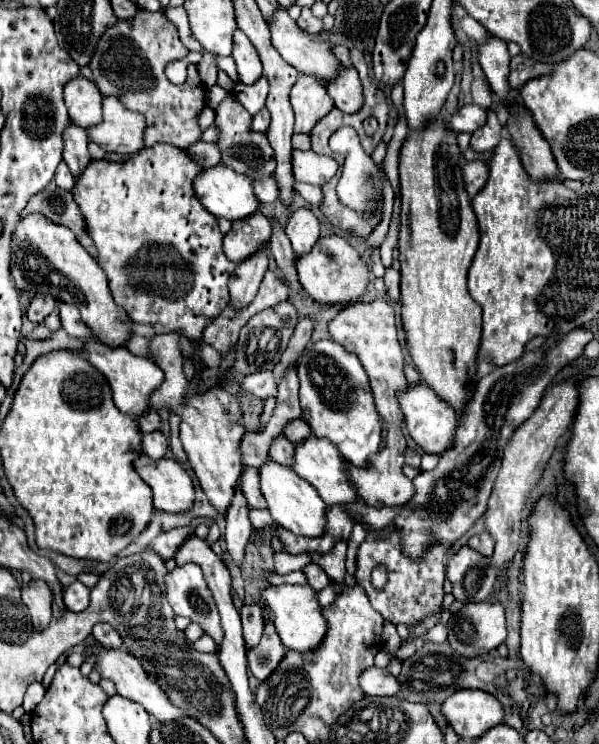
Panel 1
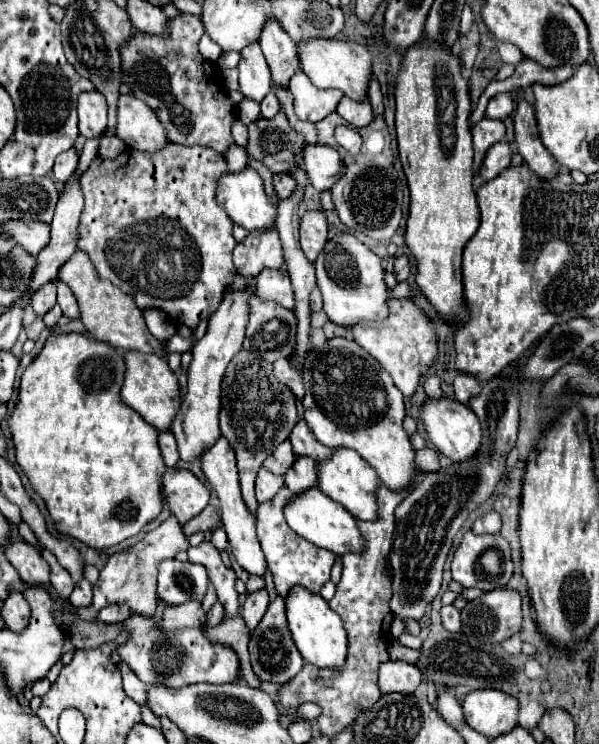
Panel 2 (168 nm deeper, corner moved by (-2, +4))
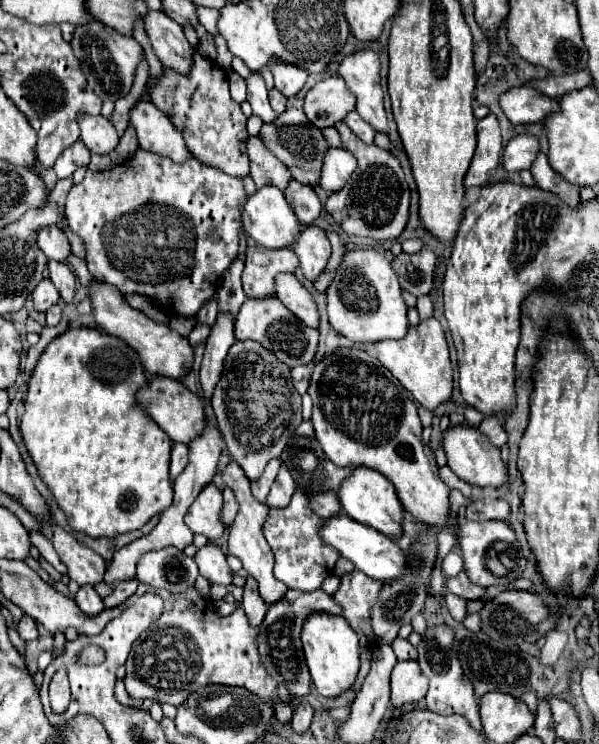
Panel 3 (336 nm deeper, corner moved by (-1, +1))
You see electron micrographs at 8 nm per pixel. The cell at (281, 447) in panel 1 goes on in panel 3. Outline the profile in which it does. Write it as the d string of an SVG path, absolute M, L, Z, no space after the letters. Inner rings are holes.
M325 492L325 494L309 494L309 502L311 508L323 516L323 518L333 518L337 514L341 514L341 506L339 506L339 498L335 492Z

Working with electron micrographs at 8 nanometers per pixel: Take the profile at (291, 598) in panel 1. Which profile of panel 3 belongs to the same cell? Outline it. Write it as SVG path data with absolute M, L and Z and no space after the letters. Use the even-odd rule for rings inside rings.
M311 614L301 632L305 660L317 692L325 698L337 698L353 688L359 674L359 636L341 616Z

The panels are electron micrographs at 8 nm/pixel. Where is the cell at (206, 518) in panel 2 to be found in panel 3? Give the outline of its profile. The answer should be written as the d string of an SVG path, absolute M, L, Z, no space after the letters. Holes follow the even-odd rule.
M225 488L223 494L227 494L227 502L225 502L225 506L223 506L223 522L225 522L225 524L231 524L231 522L235 520L235 514L237 514L239 506L237 506L237 502L235 502L235 494L233 494L229 488Z

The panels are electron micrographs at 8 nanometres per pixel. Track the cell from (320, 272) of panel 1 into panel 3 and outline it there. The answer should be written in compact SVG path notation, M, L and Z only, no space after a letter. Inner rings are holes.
M375 250L347 252L327 290L329 322L345 338L361 344L375 344L379 340L399 340L409 330L407 304L397 280L397 274L387 258Z

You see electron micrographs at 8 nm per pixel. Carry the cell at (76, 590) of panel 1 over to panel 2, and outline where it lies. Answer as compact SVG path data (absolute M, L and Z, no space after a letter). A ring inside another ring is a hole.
M82 579L80 583L76 583L68 601L74 607L88 607L92 603L92 585L88 583L88 579Z

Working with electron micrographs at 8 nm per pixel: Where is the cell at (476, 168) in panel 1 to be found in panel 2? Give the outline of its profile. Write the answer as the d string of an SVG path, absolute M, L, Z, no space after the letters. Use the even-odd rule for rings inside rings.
M500 141L496 145L492 145L486 153L486 159L478 171L478 177L482 181L490 181L494 179L504 167L510 165L510 155L512 155L512 147L508 141Z

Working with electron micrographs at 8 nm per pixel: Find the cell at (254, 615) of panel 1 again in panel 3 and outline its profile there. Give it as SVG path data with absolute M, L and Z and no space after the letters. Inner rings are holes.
M247 576L247 582L245 582L245 592L243 592L243 602L241 602L241 608L245 610L251 626L259 626L267 614L267 608L263 598L259 596L259 590L255 586L255 578L249 578Z

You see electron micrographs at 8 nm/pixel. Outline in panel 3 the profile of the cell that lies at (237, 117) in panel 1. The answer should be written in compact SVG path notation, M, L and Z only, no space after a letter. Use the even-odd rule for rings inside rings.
M297 108L285 110L283 114L279 114L277 124L263 124L263 130L259 136L261 136L263 144L281 162L285 162L285 166L291 170L291 174L297 182L311 186L311 188L319 184L319 174L323 168L323 154L329 150L329 144L327 144L325 136L321 134L321 130L307 120L303 110L297 110Z

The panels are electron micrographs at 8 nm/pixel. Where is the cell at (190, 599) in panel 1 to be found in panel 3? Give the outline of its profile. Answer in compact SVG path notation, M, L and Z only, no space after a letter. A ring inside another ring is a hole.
M167 546L163 550L147 552L139 558L137 580L151 588L165 588L169 592L183 592L195 584L199 576L193 558L185 556L183 550Z

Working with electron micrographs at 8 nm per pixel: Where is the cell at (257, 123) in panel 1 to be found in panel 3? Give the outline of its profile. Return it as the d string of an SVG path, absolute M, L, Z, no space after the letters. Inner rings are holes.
M271 90L269 92L269 100L271 100L271 106L273 106L273 110L277 112L277 114L281 114L281 112L285 112L285 104L287 104L287 98L279 92L279 90Z

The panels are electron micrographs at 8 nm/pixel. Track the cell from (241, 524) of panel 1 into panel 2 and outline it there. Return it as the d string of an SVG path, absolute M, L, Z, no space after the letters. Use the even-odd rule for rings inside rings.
M240 351L226 369L222 381L222 409L220 409L220 429L224 437L232 443L238 459L240 489L248 511L254 515L258 501L254 497L254 479L262 461L282 443L292 427L296 425L296 405L294 395L288 387L280 385L272 375L272 363L258 359L252 351Z

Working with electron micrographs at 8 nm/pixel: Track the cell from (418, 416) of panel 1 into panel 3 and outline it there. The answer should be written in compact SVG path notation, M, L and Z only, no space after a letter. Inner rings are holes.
M467 424L449 428L445 432L445 436L443 436L443 448L445 448L447 460L449 460L449 468L461 480L465 480L465 482L469 482L473 486L479 486L479 488L485 488L485 486L501 488L501 486L509 484L509 472L507 472L505 464L501 466L499 448L495 448L493 444L489 444L489 440L477 428L471 428Z

